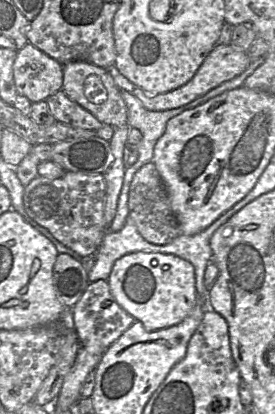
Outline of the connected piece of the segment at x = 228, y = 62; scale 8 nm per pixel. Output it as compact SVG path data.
M216 44L206 56L194 76L184 85L158 95L148 95L144 90L135 86L131 93L139 99L144 107L151 111L164 111L178 108L240 75L247 69L250 62L251 59L245 50L235 48L231 44Z

